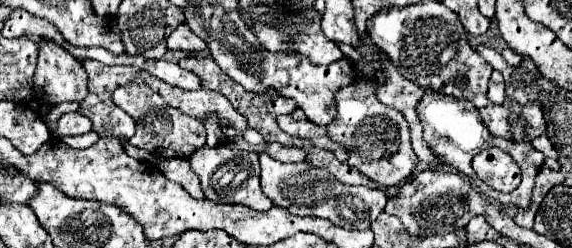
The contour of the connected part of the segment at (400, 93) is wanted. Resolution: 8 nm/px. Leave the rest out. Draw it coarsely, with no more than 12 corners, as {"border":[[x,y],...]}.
{"border":[[386,59],[386,83],[378,99],[404,113],[414,153],[430,167],[442,165],[422,141],[416,115],[424,89],[406,81]]}

